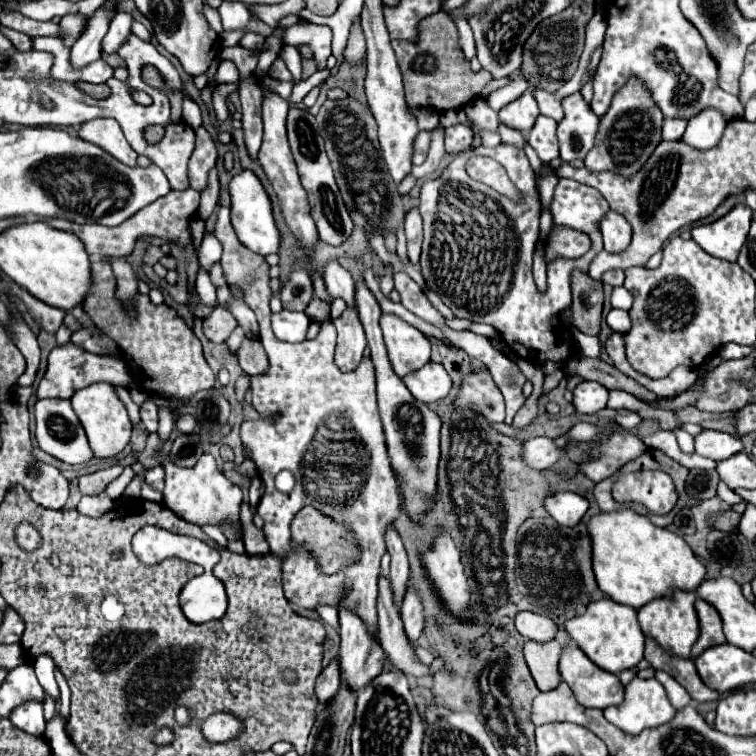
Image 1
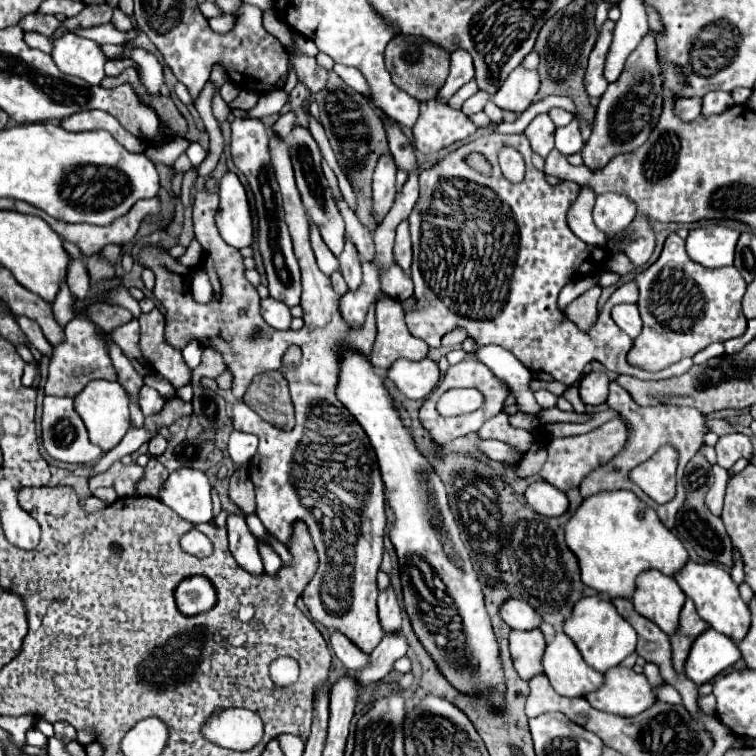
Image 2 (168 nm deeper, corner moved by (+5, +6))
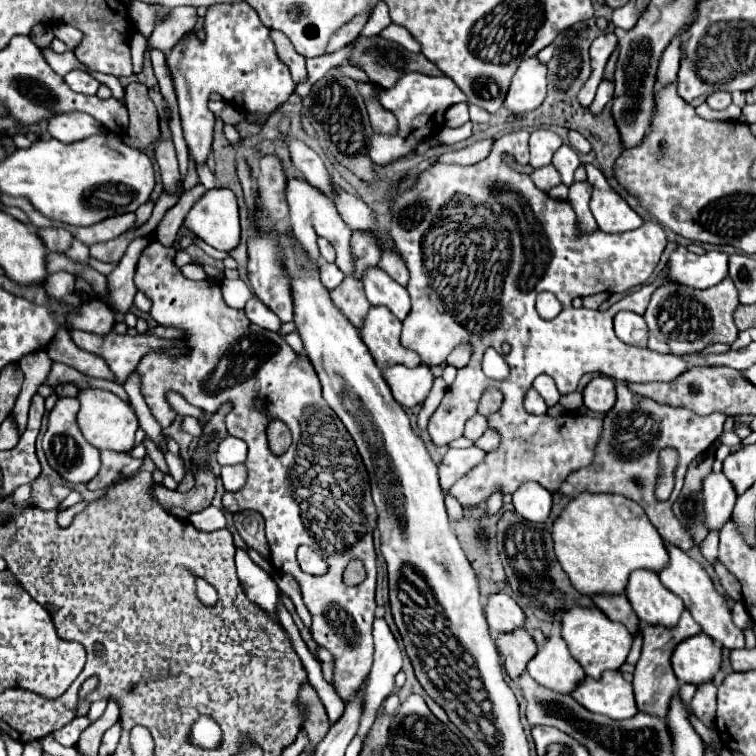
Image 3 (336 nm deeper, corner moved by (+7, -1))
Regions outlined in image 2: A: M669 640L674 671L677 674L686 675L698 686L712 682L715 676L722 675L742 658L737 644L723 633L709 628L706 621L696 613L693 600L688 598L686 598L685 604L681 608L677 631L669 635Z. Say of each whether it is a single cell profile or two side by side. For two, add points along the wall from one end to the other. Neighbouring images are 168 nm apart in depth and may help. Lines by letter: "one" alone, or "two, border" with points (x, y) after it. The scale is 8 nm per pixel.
A: two, border (708, 628), (703, 630), (690, 645), (683, 665), (684, 673)

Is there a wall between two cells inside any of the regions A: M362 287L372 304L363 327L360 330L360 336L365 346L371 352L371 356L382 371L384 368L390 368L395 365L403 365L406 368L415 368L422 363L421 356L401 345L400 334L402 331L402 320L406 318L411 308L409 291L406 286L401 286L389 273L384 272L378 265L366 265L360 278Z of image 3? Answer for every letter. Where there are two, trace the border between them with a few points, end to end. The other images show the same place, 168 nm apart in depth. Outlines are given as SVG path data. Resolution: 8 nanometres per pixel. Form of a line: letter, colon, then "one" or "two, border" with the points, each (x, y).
A: two, border (372, 306), (380, 305), (387, 307), (401, 321)

